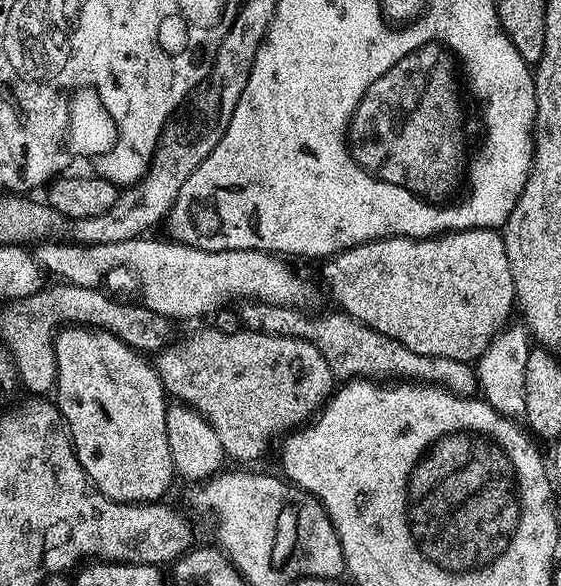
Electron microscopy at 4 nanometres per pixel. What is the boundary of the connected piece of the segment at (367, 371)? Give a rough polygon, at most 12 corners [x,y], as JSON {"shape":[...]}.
{"shape":[[257,301],[245,330],[316,345],[335,380],[479,390],[471,364],[412,353],[337,309]]}

